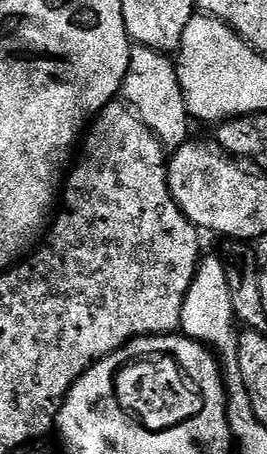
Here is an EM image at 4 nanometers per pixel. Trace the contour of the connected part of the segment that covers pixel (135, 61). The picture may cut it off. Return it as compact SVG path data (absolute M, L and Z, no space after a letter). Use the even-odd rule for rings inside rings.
M133 44L130 48L129 71L125 75L121 92L125 102L137 111L166 150L178 150L189 140L187 103L184 101L177 66L167 54Z

